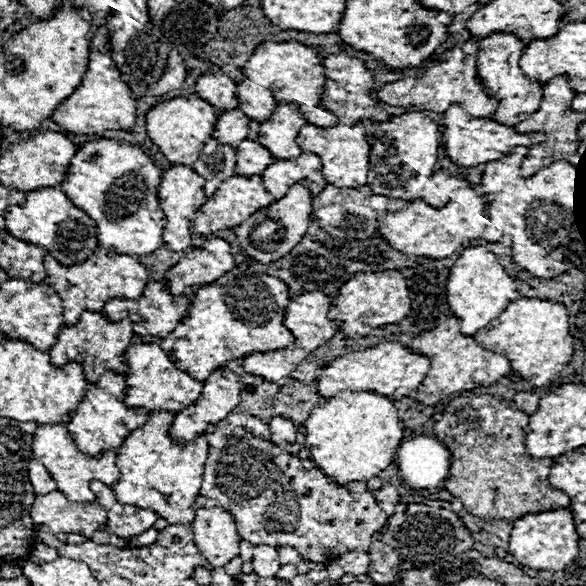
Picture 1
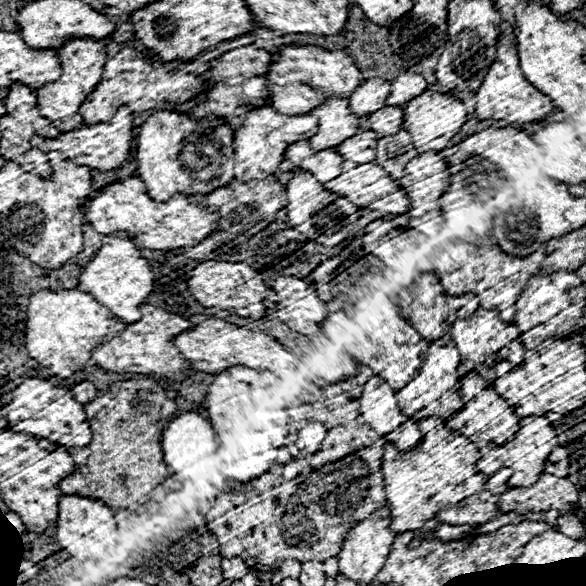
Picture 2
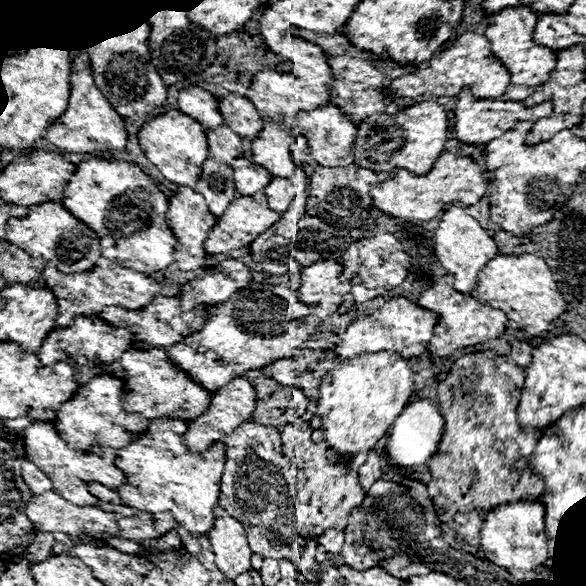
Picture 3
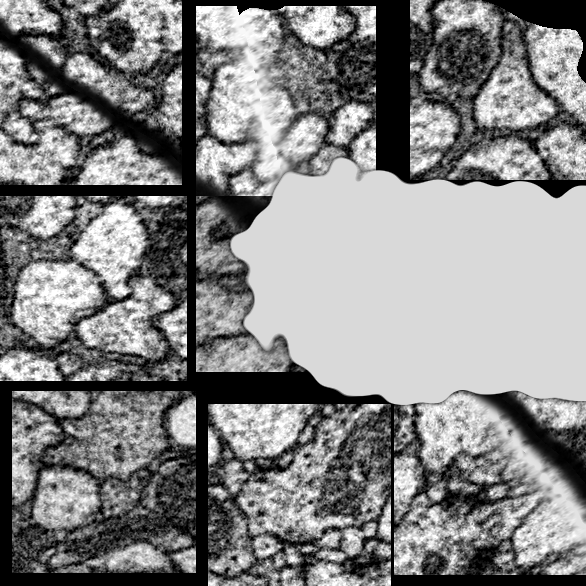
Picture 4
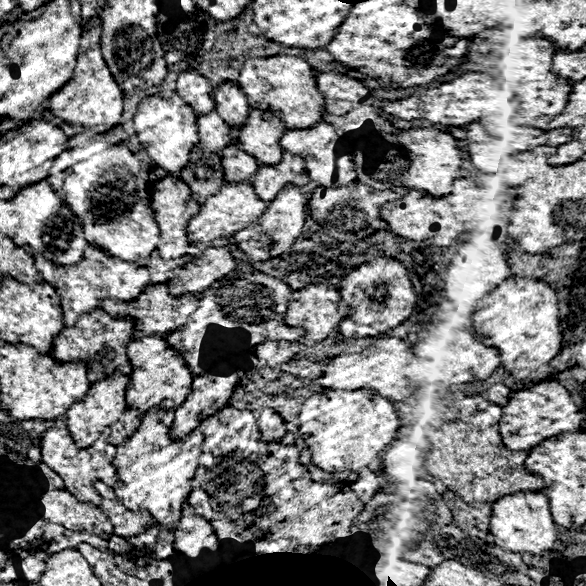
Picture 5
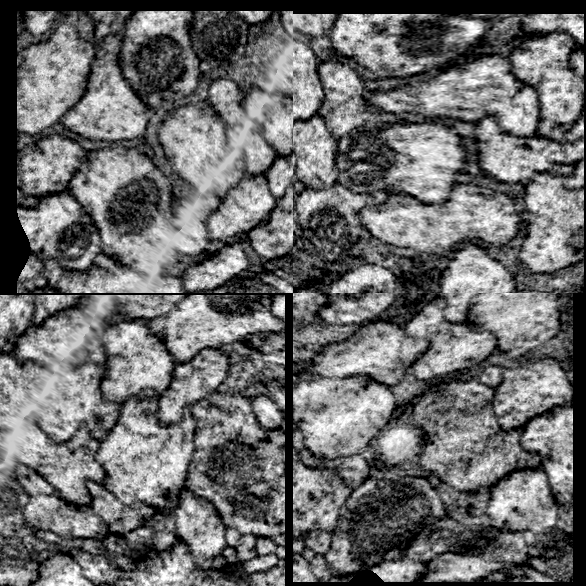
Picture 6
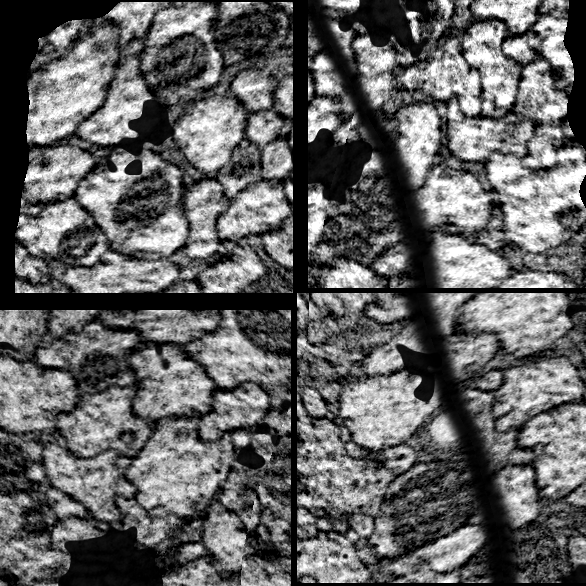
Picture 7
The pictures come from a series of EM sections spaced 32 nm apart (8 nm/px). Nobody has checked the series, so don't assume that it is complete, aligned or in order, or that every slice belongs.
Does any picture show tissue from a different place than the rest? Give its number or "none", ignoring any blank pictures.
none

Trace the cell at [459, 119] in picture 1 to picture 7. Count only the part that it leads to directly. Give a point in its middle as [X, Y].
[469, 139]

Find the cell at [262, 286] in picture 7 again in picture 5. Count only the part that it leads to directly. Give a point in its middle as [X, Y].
[242, 309]

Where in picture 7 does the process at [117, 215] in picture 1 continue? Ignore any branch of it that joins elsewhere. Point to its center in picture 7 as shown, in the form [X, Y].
[132, 191]

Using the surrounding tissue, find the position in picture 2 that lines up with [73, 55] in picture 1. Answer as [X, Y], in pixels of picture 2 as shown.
[531, 49]

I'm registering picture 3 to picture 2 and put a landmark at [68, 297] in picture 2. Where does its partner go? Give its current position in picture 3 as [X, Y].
[508, 262]

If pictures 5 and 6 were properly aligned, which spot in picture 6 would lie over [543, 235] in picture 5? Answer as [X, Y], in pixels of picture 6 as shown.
[551, 259]

